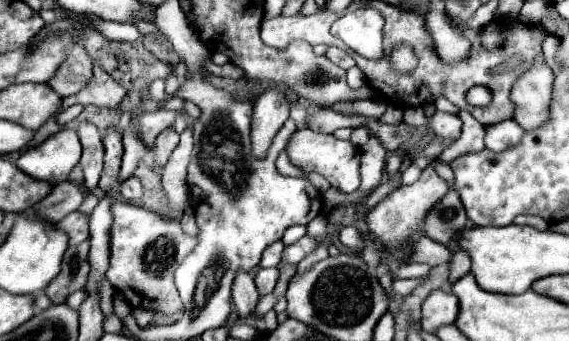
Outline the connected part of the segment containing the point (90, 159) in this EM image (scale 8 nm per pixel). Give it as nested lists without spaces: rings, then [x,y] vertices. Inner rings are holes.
[[[82,121],[78,125],[78,137],[82,143],[82,159],[80,165],[84,169],[84,177],[86,177],[86,187],[90,191],[96,189],[98,179],[100,179],[100,171],[102,171],[102,157],[104,157],[104,145],[102,145],[102,137],[98,133],[98,127]]]

